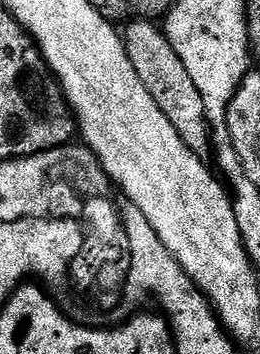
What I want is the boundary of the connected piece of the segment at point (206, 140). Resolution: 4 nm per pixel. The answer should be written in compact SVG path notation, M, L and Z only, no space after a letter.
M132 19L125 24L124 42L128 61L132 61L132 69L136 69L136 77L144 81L144 89L152 93L152 101L160 105L160 113L172 121L172 129L180 133L180 141L192 149L192 153L203 157L212 151L212 132L206 120L204 97L200 97L200 89L196 89L192 77L188 77L188 69L184 69L184 61L172 49L165 30L157 22L149 19Z

